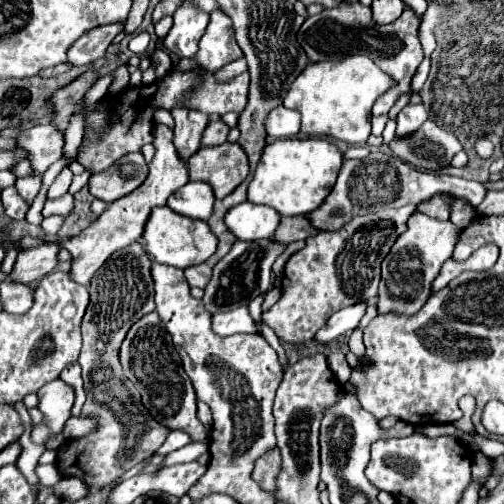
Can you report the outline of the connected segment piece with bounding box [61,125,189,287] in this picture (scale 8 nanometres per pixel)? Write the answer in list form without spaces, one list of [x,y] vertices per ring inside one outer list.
[[[155,125],[155,141],[153,141],[153,145],[155,145],[157,151],[155,151],[155,157],[153,157],[153,161],[149,165],[149,175],[147,175],[145,183],[139,189],[135,189],[131,195],[125,195],[123,199],[117,199],[115,203],[107,205],[105,213],[91,227],[87,227],[81,235],[61,243],[73,255],[73,261],[71,261],[71,265],[73,265],[71,267],[73,281],[87,287],[93,273],[109,259],[109,255],[113,255],[115,251],[119,251],[123,247],[129,247],[131,243],[141,241],[145,223],[147,223],[147,219],[151,215],[151,209],[159,207],[159,205],[165,205],[169,195],[189,181],[185,163],[181,163],[181,159],[177,159],[179,155],[177,155],[175,145],[173,145],[173,131],[169,127]]]

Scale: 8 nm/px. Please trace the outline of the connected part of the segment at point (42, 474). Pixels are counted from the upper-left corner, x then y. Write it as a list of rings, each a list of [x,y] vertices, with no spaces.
[[[55,463],[47,465],[37,465],[36,473],[40,484],[54,486],[62,477]]]

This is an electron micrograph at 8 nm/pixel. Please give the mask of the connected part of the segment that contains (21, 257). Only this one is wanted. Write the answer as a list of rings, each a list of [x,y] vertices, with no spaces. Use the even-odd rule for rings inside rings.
[[[45,241],[39,247],[19,251],[9,279],[17,281],[17,283],[25,283],[25,285],[35,279],[41,279],[43,275],[47,275],[55,269],[59,251],[61,251],[61,247],[57,241]]]

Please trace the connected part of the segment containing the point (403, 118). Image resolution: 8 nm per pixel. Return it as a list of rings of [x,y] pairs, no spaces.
[[[409,103],[401,109],[401,113],[397,115],[397,135],[411,135],[413,131],[417,131],[421,127],[421,123],[427,121],[427,111],[423,107],[423,103]]]

